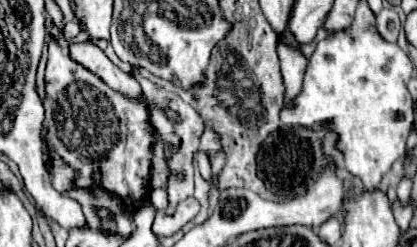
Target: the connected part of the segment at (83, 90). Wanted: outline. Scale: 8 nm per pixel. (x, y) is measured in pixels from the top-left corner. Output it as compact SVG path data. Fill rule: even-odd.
M54 38L48 50L44 124L50 134L50 144L78 170L78 186L92 186L90 174L102 170L102 186L106 190L132 202L140 200L150 180L150 116L146 100L130 102L122 98L102 78L74 62Z

